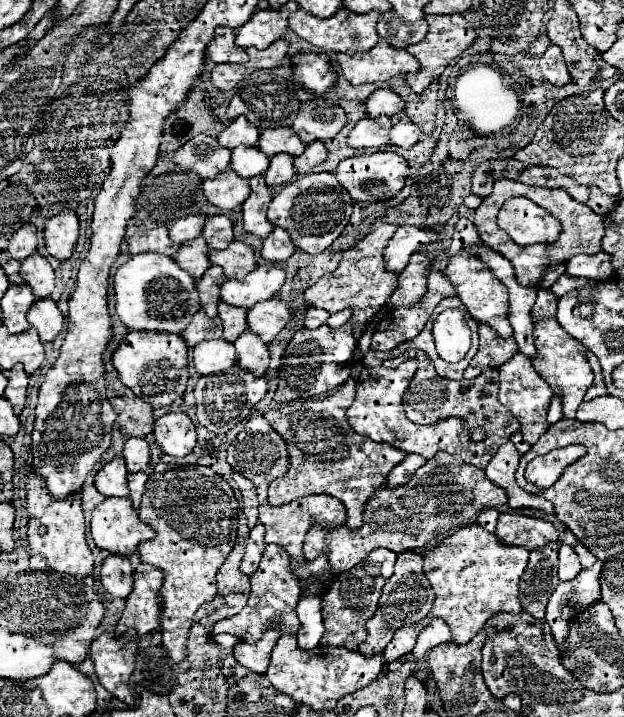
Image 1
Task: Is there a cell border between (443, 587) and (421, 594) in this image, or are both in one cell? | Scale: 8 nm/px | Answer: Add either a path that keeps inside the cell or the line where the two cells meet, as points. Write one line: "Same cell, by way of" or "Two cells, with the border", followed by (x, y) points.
Two cells, with the border (383, 653), (400, 628), (419, 624), (432, 609), (435, 594), (428, 577), (424, 574), (423, 557)

